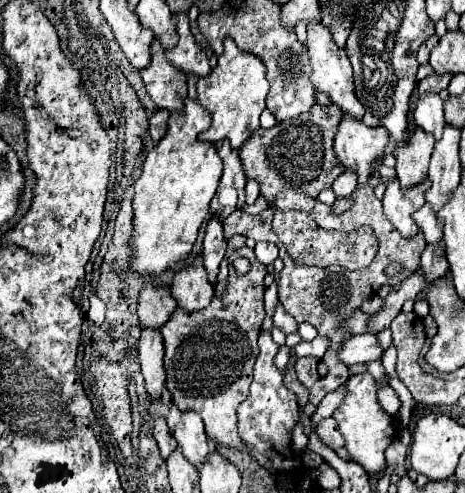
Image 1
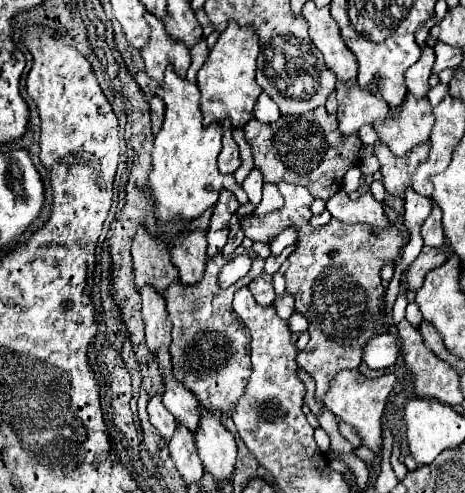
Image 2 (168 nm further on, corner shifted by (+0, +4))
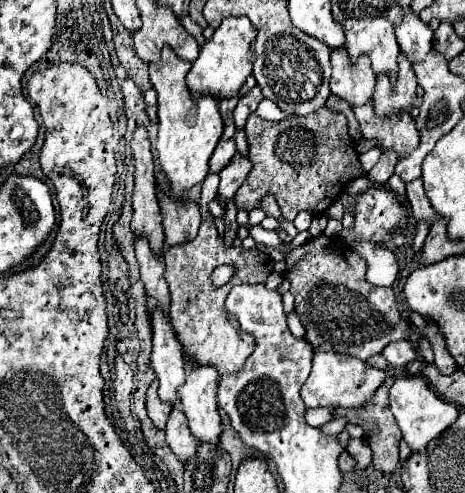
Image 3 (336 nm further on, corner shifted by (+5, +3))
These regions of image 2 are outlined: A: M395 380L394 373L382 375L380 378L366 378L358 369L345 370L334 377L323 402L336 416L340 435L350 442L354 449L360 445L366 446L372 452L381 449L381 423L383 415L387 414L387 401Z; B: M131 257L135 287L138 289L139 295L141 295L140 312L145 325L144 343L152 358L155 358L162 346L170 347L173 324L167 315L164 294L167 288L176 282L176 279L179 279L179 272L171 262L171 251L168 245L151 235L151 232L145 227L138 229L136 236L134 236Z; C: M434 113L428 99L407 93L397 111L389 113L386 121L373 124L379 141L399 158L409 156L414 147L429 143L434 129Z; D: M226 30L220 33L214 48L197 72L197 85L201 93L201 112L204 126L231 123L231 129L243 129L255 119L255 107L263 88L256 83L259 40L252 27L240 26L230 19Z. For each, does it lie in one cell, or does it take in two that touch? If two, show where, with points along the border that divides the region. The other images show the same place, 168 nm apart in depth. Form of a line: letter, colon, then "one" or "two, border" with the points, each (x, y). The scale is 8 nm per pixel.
A: two, border (338, 421), (341, 420), (351, 426), (361, 444)
B: two, border (139, 291), (144, 286), (151, 285), (163, 297)
C: one
D: one

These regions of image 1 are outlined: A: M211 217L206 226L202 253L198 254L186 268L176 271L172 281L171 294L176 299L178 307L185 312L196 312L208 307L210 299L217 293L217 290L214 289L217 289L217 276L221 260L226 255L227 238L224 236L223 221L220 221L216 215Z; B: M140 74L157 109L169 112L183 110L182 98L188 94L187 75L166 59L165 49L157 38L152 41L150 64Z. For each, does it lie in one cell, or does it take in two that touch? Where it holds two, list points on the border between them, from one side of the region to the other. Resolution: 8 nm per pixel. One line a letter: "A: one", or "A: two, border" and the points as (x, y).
A: two, border (202, 253), (202, 265), (207, 279), (215, 286)
B: one

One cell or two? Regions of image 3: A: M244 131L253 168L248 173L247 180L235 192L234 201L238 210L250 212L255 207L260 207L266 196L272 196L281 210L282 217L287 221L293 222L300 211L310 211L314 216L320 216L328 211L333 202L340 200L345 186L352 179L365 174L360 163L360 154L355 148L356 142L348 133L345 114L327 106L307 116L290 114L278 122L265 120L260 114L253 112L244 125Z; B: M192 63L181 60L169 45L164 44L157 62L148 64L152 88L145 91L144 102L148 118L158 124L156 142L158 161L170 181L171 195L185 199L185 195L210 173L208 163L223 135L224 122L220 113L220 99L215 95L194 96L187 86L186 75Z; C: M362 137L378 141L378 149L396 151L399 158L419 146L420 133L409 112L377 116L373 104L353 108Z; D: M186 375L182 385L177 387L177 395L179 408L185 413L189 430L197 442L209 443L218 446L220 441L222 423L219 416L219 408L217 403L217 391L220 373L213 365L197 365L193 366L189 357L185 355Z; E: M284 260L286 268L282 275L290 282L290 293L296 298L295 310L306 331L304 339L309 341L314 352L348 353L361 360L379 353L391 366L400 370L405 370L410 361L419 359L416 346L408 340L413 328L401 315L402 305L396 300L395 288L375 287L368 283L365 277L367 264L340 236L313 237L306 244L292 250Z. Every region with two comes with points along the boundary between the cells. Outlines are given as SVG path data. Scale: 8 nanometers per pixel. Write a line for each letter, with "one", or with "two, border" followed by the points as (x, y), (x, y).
A: one
B: two, border (152, 88), (157, 95), (158, 123)
C: one
D: one
E: two, border (407, 340), (393, 341), (382, 353)

